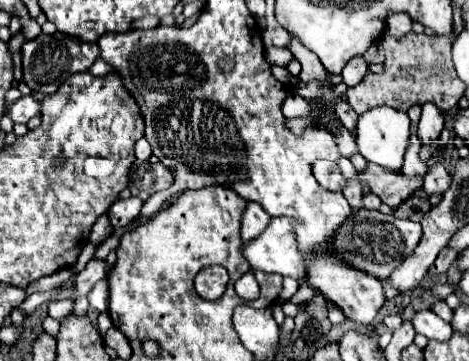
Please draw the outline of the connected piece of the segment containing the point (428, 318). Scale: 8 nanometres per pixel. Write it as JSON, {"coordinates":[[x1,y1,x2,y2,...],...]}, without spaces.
{"coordinates":[[419,310,413,314,411,318,415,330,423,336,427,336,429,340,439,340,439,342,445,342,447,338,451,338,453,330,451,330,451,324,441,320,435,312,431,310]]}

